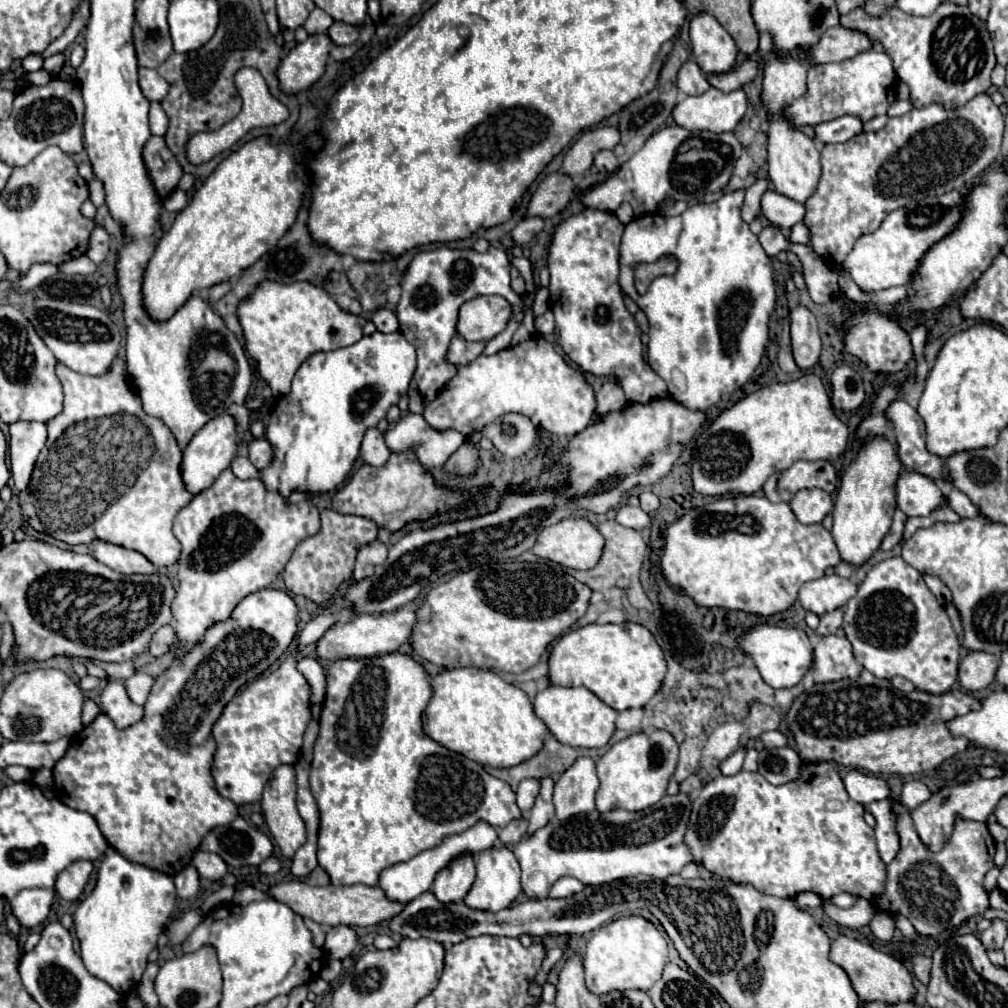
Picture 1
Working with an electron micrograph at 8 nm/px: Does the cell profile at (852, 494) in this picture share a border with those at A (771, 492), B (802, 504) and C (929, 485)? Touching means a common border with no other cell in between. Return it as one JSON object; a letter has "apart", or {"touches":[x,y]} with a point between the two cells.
{"A":{"touches":[838,485]},"B":{"touches":[833,503]},"C":{"touches":[895,489]}}

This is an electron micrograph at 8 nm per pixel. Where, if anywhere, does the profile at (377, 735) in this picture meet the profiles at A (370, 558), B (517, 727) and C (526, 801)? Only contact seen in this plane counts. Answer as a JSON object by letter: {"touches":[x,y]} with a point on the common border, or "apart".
{"A":"apart","B":{"touches":[436,740]},"C":{"touches":[516,802]}}

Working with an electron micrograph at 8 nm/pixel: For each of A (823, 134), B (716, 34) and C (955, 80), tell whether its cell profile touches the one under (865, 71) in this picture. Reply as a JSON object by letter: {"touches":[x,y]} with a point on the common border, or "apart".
{"A":{"touches":[840,116]},"B":"apart","C":{"touches":[892,64]}}

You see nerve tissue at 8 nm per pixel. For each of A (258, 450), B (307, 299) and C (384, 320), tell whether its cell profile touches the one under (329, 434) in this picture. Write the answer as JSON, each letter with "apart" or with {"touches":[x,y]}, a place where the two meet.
{"A":{"touches":[272,452]},"B":{"touches":[313,354]},"C":{"touches":[387,332]}}

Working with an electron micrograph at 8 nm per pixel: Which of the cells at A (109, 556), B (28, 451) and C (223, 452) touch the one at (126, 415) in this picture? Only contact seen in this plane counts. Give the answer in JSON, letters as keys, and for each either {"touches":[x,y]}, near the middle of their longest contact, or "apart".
{"A":{"touches":[127,548]},"B":{"touches":[36,460]},"C":{"touches":[182,477]}}

